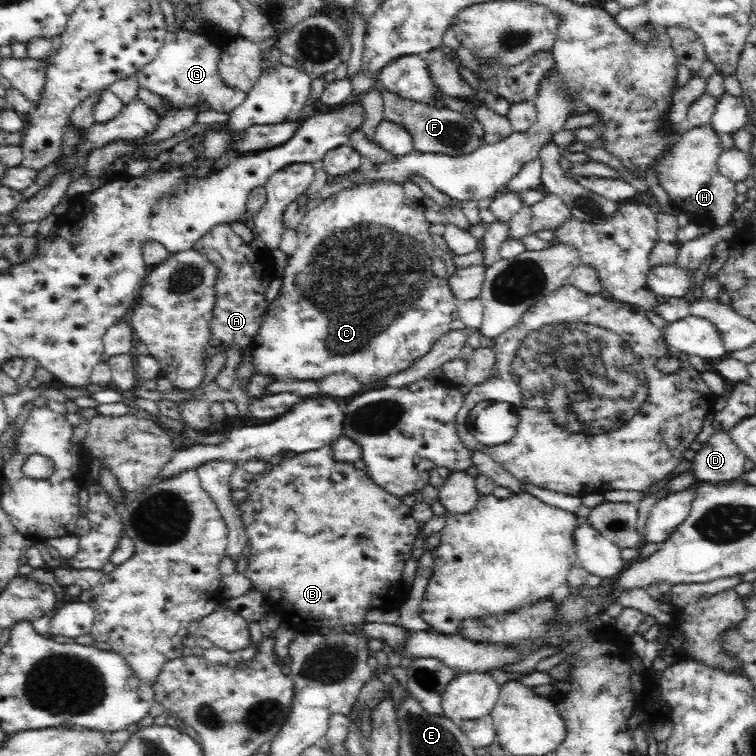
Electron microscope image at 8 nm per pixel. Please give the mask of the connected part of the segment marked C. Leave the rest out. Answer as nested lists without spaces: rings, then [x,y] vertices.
[[[377,180],[359,185],[346,185],[338,189],[336,194],[320,202],[316,208],[311,208],[306,212],[296,229],[299,246],[294,256],[288,259],[282,276],[284,283],[280,293],[269,302],[267,314],[263,317],[261,328],[254,338],[252,352],[254,371],[274,375],[277,381],[314,380],[318,382],[330,374],[348,374],[352,378],[356,378],[356,381],[362,386],[378,385],[385,382],[390,375],[410,368],[415,360],[430,352],[441,336],[450,333],[450,323],[459,319],[459,313],[454,303],[456,300],[448,287],[450,276],[446,276],[446,278],[436,276],[433,272],[432,261],[434,258],[443,258],[447,274],[454,273],[456,267],[454,262],[448,259],[447,254],[434,245],[429,236],[430,223],[422,215],[424,207],[425,202],[406,198],[402,183]]]

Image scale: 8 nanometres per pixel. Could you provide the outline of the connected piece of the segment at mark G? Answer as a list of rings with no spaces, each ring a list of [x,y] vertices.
[[[186,31],[186,34],[182,34],[186,40],[169,34],[170,42],[166,38],[153,60],[135,72],[137,83],[140,87],[158,94],[171,108],[184,110],[204,103],[208,110],[229,113],[244,100],[246,92],[233,89],[220,76],[218,64],[223,56],[223,50],[218,46],[218,42],[210,40],[204,34],[192,34],[192,31]]]

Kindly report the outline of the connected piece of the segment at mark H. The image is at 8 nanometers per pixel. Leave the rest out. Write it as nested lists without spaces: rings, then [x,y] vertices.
[[[707,125],[692,127],[663,152],[657,164],[658,184],[668,194],[671,206],[685,211],[694,221],[713,227],[726,227],[735,210],[735,183],[718,172],[716,159],[723,149],[714,130]]]

